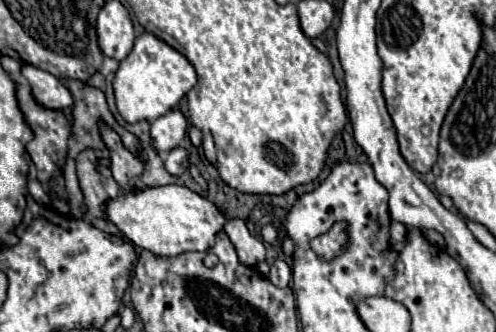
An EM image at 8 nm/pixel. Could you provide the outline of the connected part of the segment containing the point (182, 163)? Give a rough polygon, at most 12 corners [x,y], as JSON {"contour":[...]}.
{"contour":[[176,147],[164,157],[170,175],[180,177],[188,169],[188,153]]}

